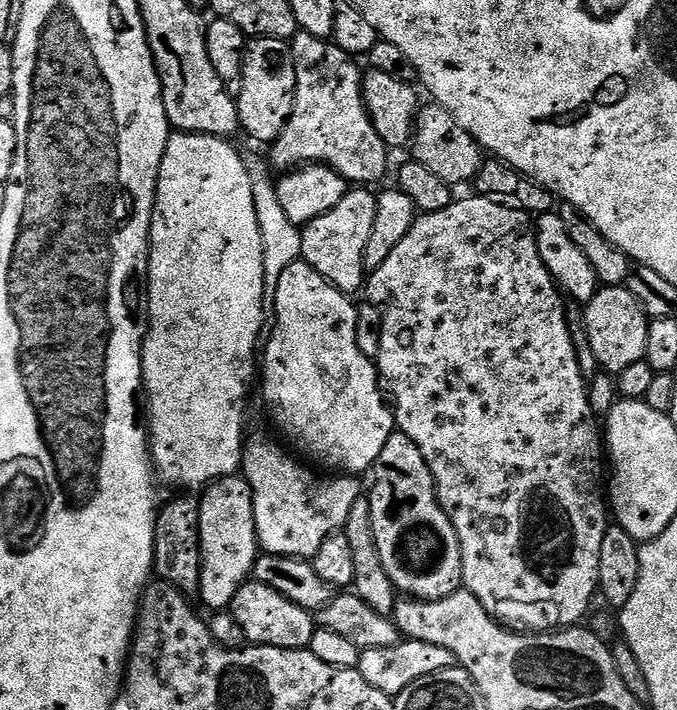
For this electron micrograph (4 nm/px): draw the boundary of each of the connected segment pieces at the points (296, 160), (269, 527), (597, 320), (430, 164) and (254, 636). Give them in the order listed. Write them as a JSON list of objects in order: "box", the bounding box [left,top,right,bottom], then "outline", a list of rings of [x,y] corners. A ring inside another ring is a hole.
[{"box":[270,31,390,186],"outline":[[[302,31],[292,37],[290,47],[296,71],[294,110],[282,134],[270,145],[271,167],[283,174],[305,164],[324,164],[342,174],[349,185],[376,186],[372,184],[388,172],[390,150],[368,117],[359,63],[338,45]]]},{"box":[242,436,362,561],"outline":[[[256,436],[247,441],[244,446],[242,461],[242,476],[247,480],[252,491],[254,502],[254,526],[256,527],[257,545],[269,556],[285,556],[295,560],[311,561],[318,554],[318,546],[326,542],[336,532],[343,529],[346,518],[350,518],[350,509],[362,494],[362,488],[355,475],[324,474],[319,476],[315,467],[307,463],[299,464],[291,451],[283,452],[272,440],[264,436]]]},{"box":[582,286,650,374],"outline":[[[627,286],[601,287],[591,302],[583,305],[582,312],[584,312],[584,336],[588,339],[588,348],[605,373],[619,374],[622,370],[634,366],[634,362],[645,360],[650,317],[638,302],[638,298],[630,294]]]},{"box":[410,102,486,186],"outline":[[[428,102],[416,114],[416,130],[410,145],[410,152],[414,159],[426,166],[426,170],[434,170],[442,182],[459,186],[475,181],[480,165],[486,156],[479,142],[469,132],[462,130],[462,126],[441,104]]]},{"box":[230,579,318,648],"outline":[[[249,579],[234,594],[230,605],[232,617],[242,626],[248,644],[261,648],[302,648],[311,645],[318,624],[313,613],[307,612],[298,602],[290,602],[286,594],[278,594],[270,586],[262,586],[262,582]]]}]

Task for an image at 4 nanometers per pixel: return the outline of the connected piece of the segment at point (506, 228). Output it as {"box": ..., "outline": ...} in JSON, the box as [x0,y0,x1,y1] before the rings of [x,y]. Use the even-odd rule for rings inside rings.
{"box":[367,194,610,634],"outline":[[[472,194],[469,200],[457,199],[450,206],[446,206],[446,210],[417,215],[416,221],[412,223],[412,229],[408,231],[406,238],[402,238],[402,242],[398,242],[398,246],[394,246],[393,252],[390,253],[390,258],[386,258],[386,262],[382,262],[382,266],[378,266],[367,277],[367,292],[367,303],[373,304],[382,318],[380,353],[375,356],[374,360],[378,365],[381,381],[386,385],[390,396],[390,391],[392,391],[394,424],[399,431],[406,434],[406,438],[410,438],[410,442],[414,442],[414,446],[418,446],[418,450],[422,450],[422,458],[426,458],[426,466],[430,466],[430,474],[436,483],[436,497],[440,500],[440,508],[450,518],[450,522],[458,534],[458,542],[462,546],[463,587],[470,594],[474,594],[474,598],[478,598],[478,602],[482,602],[482,606],[492,615],[493,620],[498,621],[499,624],[509,628],[512,632],[535,634],[537,632],[551,632],[579,625],[583,621],[580,619],[587,614],[588,607],[592,604],[592,595],[595,597],[598,592],[598,553],[602,551],[602,534],[606,534],[606,530],[610,526],[610,508],[606,503],[606,452],[602,447],[601,429],[600,432],[596,429],[598,418],[591,412],[590,402],[588,401],[589,385],[586,383],[586,377],[584,378],[583,374],[580,373],[580,360],[576,357],[576,344],[572,341],[571,330],[568,329],[568,316],[564,313],[566,300],[538,254],[533,217],[519,206],[513,206],[511,203],[501,202],[499,199],[479,194]]]}

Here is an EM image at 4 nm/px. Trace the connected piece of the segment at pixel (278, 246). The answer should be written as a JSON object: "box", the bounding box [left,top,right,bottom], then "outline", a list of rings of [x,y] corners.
{"box":[244,154,302,322],"outline":[[[248,154],[244,156],[244,165],[250,174],[250,190],[254,190],[254,214],[258,214],[258,230],[262,230],[263,316],[265,321],[272,322],[276,318],[278,278],[282,278],[282,273],[302,257],[302,228],[301,225],[290,222],[290,217],[278,203],[276,180],[270,171],[269,161],[265,157],[263,160],[260,156]]]}

